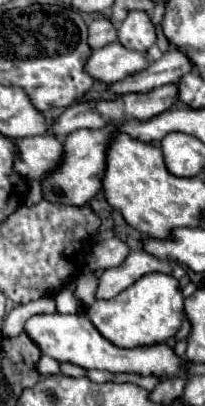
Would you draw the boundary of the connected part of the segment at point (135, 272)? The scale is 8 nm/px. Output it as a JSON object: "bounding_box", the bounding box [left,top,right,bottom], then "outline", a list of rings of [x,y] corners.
{"bounding_box":[95,250,171,300],"outline":[[[143,250],[133,252],[125,258],[123,264],[103,270],[103,274],[97,280],[99,284],[97,284],[95,298],[97,300],[111,300],[149,272],[171,272],[171,262],[159,260]]]}

